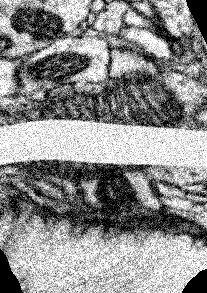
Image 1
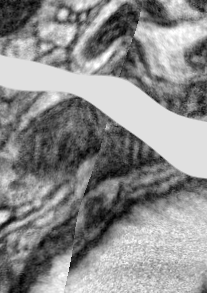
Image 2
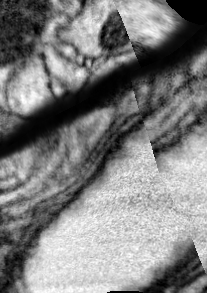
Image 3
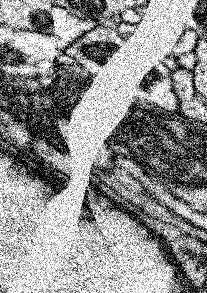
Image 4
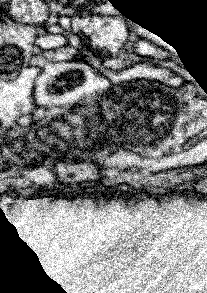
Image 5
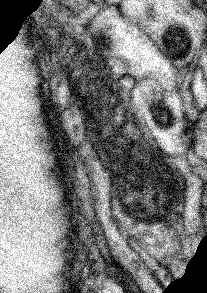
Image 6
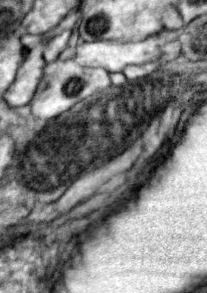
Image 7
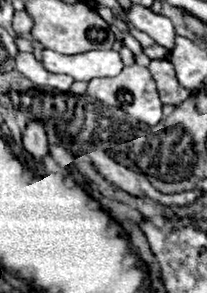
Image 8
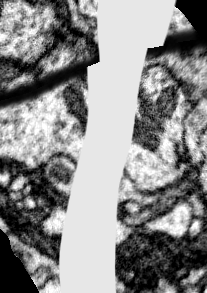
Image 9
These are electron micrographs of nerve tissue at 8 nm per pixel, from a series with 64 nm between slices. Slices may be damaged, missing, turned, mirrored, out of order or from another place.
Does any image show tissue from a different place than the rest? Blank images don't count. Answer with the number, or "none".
9

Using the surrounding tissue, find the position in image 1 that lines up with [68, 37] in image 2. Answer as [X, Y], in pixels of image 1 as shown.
[102, 25]

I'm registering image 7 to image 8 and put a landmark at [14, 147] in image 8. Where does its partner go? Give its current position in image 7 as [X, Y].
[176, 138]

